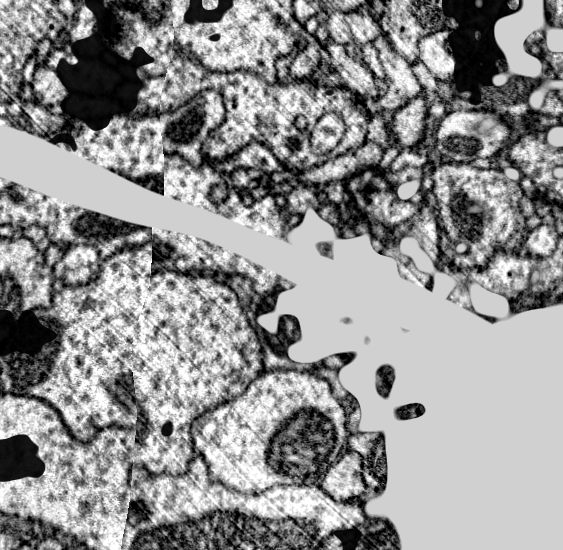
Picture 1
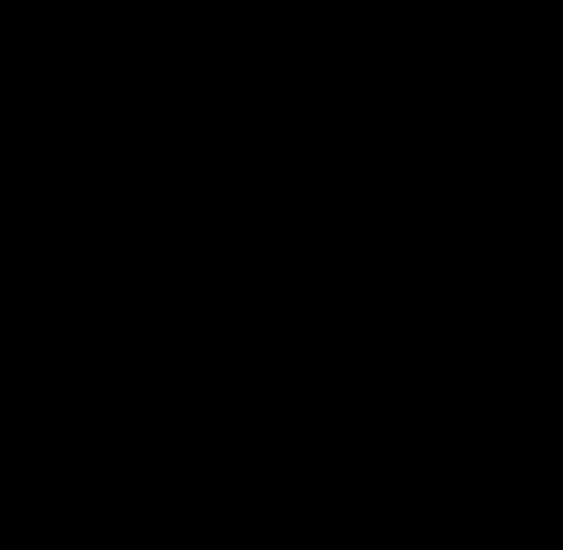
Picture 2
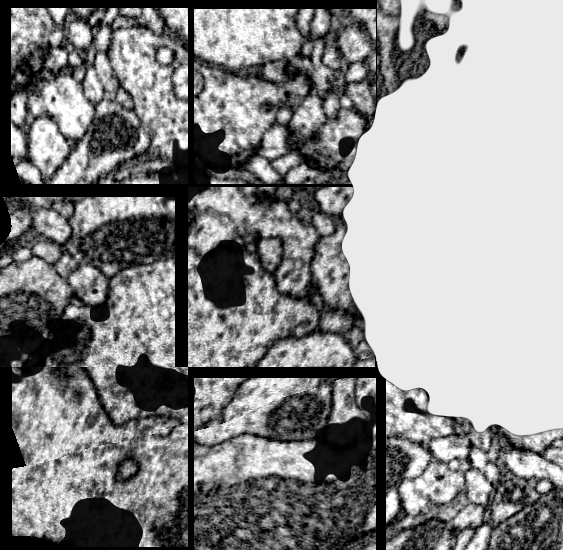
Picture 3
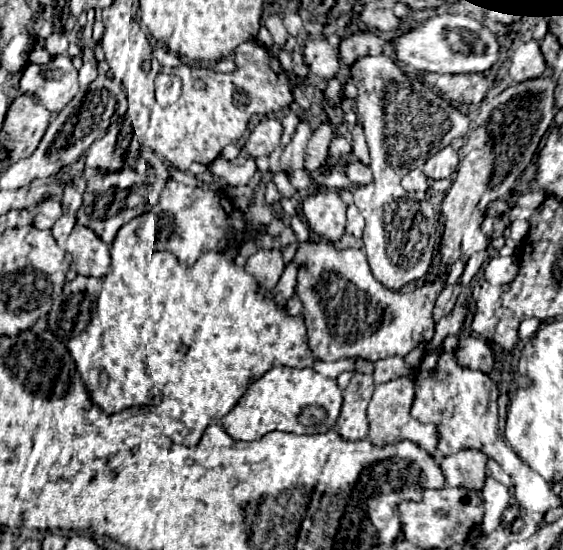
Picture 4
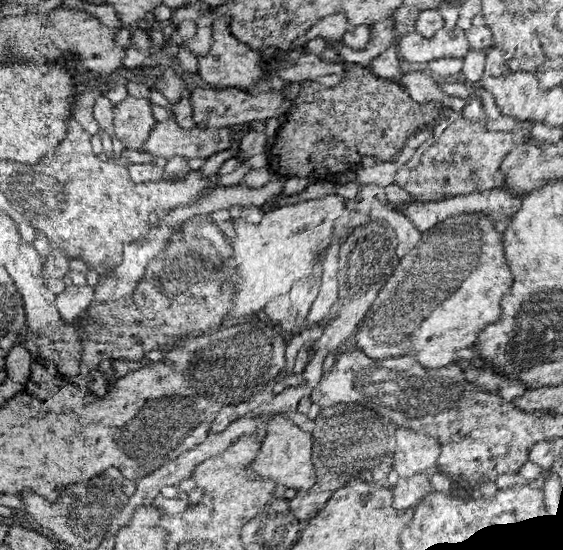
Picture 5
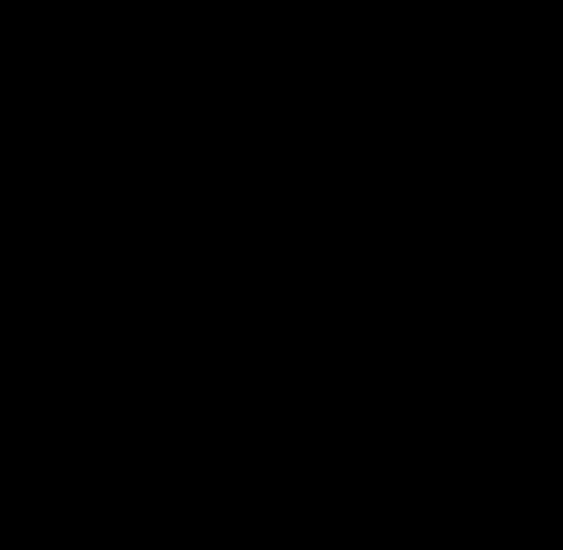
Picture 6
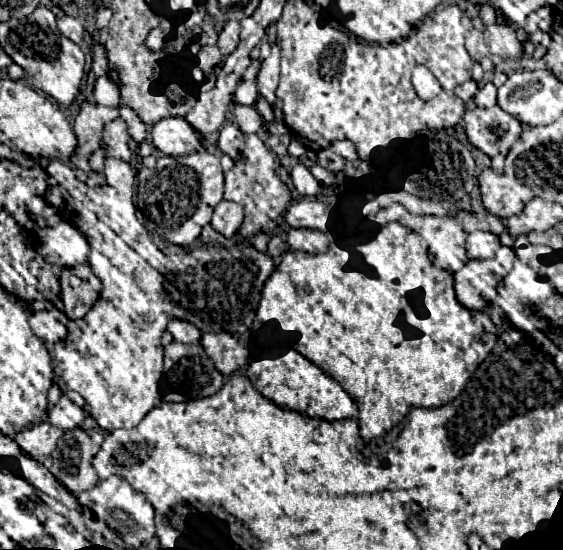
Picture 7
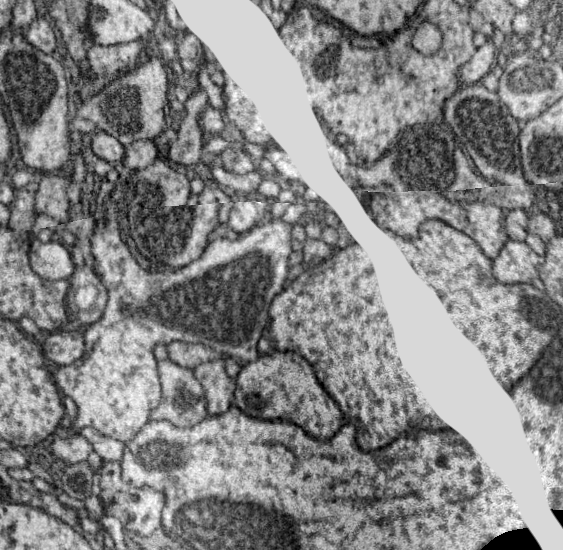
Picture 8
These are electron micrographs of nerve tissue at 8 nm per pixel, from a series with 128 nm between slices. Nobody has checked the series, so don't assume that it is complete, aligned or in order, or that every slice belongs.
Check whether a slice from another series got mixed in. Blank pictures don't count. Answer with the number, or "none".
5

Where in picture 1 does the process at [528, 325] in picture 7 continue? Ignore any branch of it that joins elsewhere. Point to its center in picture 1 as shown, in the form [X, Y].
[3, 279]

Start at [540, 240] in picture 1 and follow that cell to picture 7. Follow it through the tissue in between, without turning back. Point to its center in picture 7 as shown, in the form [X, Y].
[64, 244]

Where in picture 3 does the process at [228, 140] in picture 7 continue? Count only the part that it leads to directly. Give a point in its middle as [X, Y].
[338, 197]

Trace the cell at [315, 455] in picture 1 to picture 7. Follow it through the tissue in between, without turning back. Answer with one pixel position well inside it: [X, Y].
[282, 375]

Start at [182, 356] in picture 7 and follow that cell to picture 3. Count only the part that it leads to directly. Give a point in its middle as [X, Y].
[396, 402]

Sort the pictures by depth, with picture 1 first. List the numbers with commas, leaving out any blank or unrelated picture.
1, 3, 4, 8, 7

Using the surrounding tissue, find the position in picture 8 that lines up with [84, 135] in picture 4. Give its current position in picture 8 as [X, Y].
[481, 151]

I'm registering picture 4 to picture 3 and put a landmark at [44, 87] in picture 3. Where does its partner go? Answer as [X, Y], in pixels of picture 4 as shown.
[40, 73]

